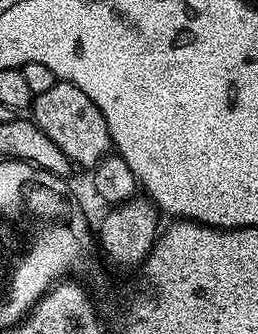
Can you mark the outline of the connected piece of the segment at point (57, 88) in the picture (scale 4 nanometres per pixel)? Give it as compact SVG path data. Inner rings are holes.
M56 81L48 91L36 94L31 106L31 120L67 155L74 166L85 168L85 171L92 170L93 166L99 164L110 152L111 142L107 131L107 119L103 119L103 113L75 83Z

